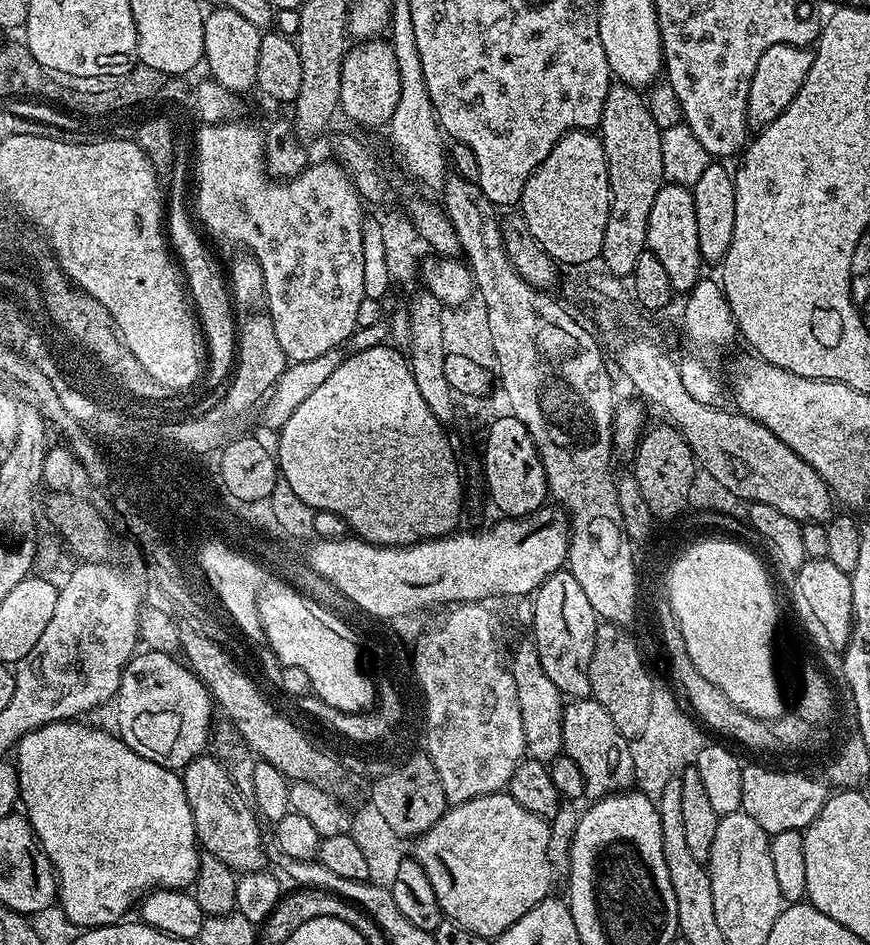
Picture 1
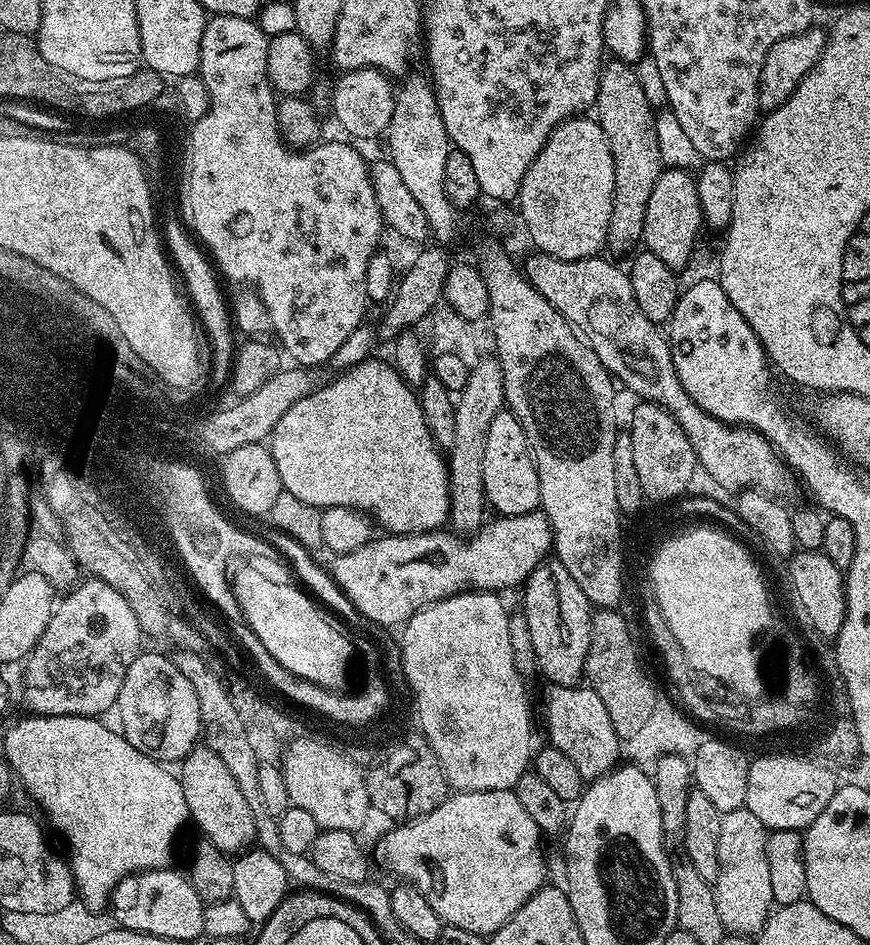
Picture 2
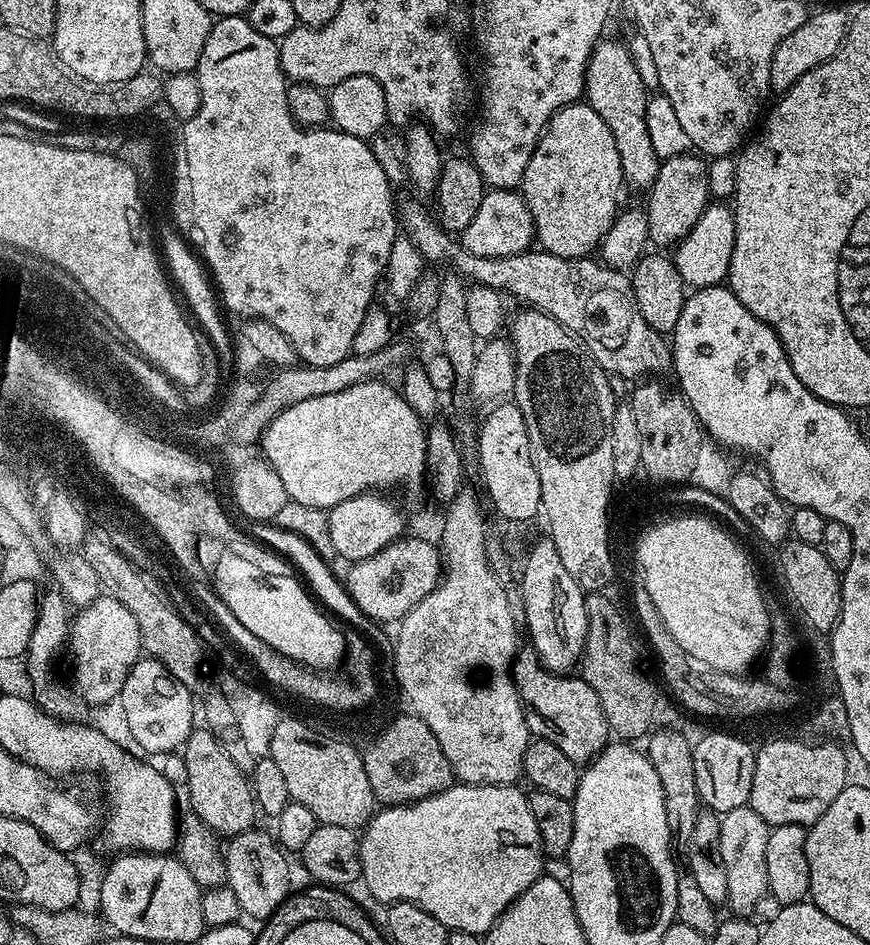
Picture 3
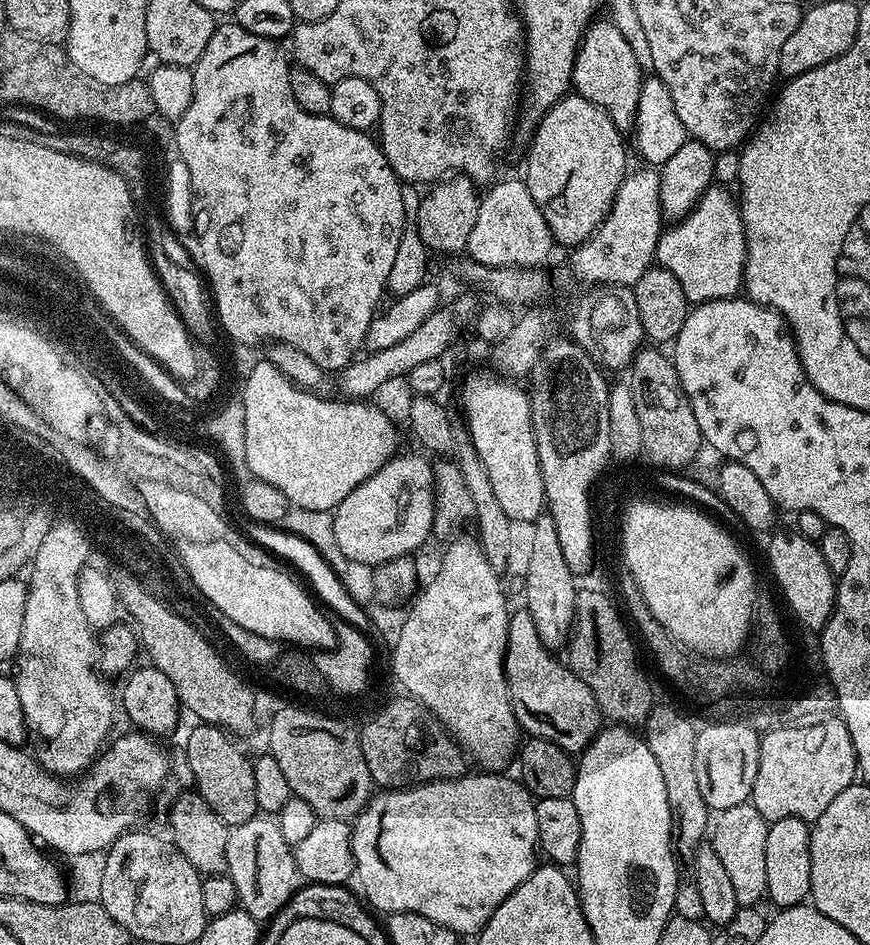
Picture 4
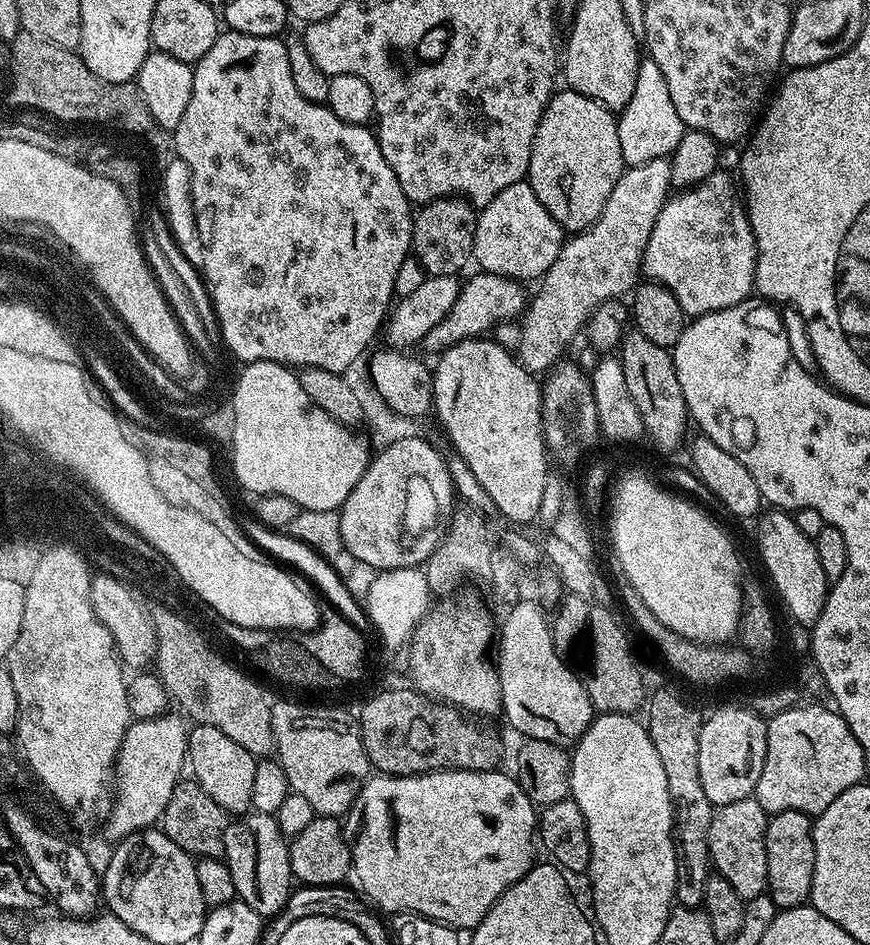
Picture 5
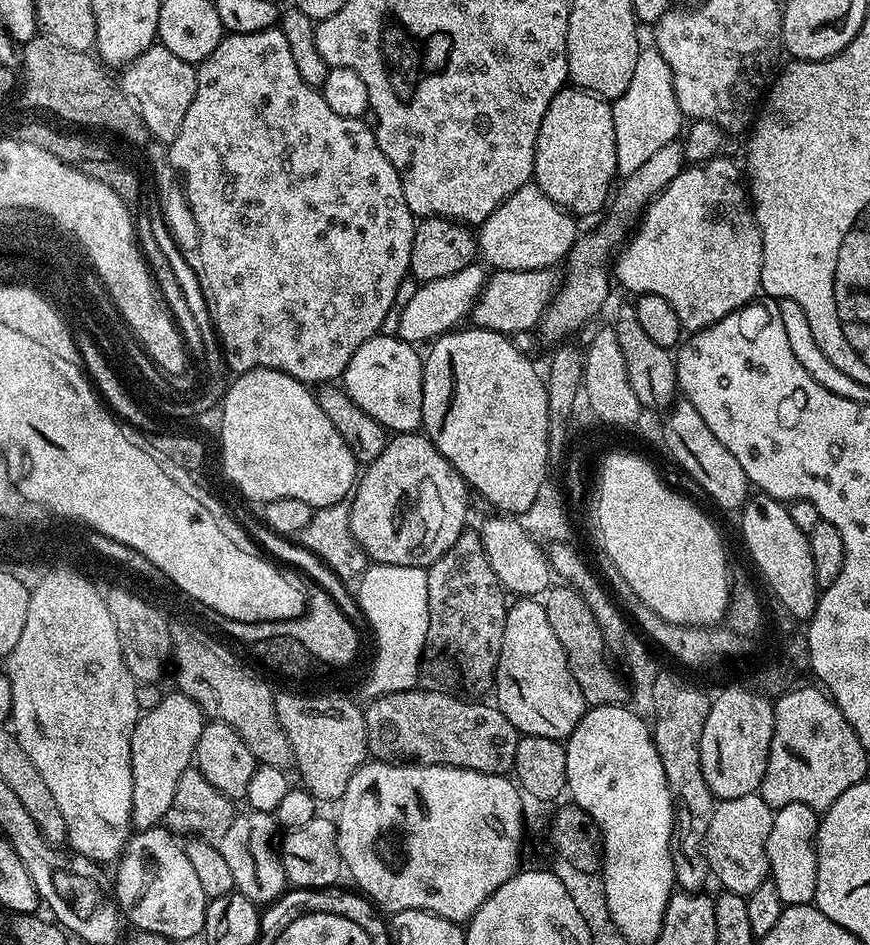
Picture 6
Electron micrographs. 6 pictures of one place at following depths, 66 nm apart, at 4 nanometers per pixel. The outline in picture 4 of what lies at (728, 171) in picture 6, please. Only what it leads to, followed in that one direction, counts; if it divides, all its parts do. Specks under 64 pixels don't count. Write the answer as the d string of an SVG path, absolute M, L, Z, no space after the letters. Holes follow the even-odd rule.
M708 187L693 210L683 219L665 227L660 233L660 241L656 247L655 263L661 268L670 270L674 278L678 278L682 286L682 294L686 294L689 305L721 300L727 296L735 297L744 283L744 263L746 262L746 234L740 206L735 195L732 196L727 187Z

